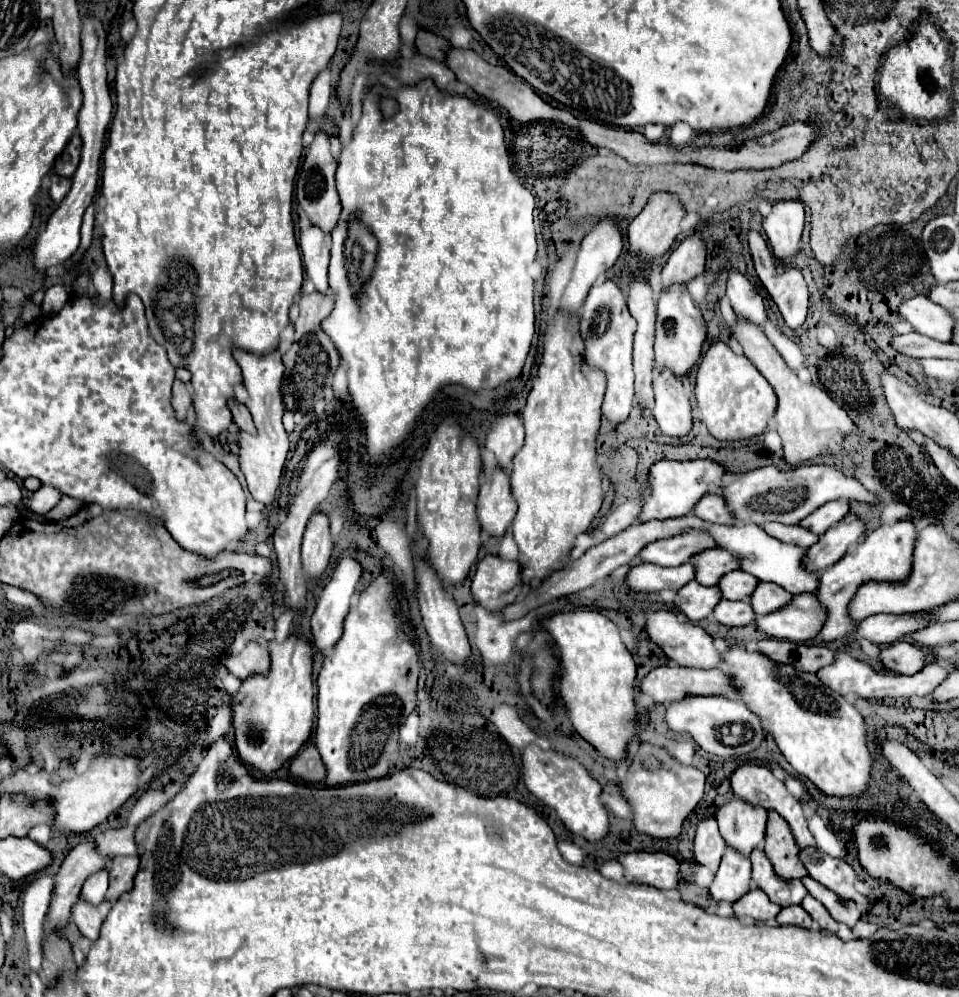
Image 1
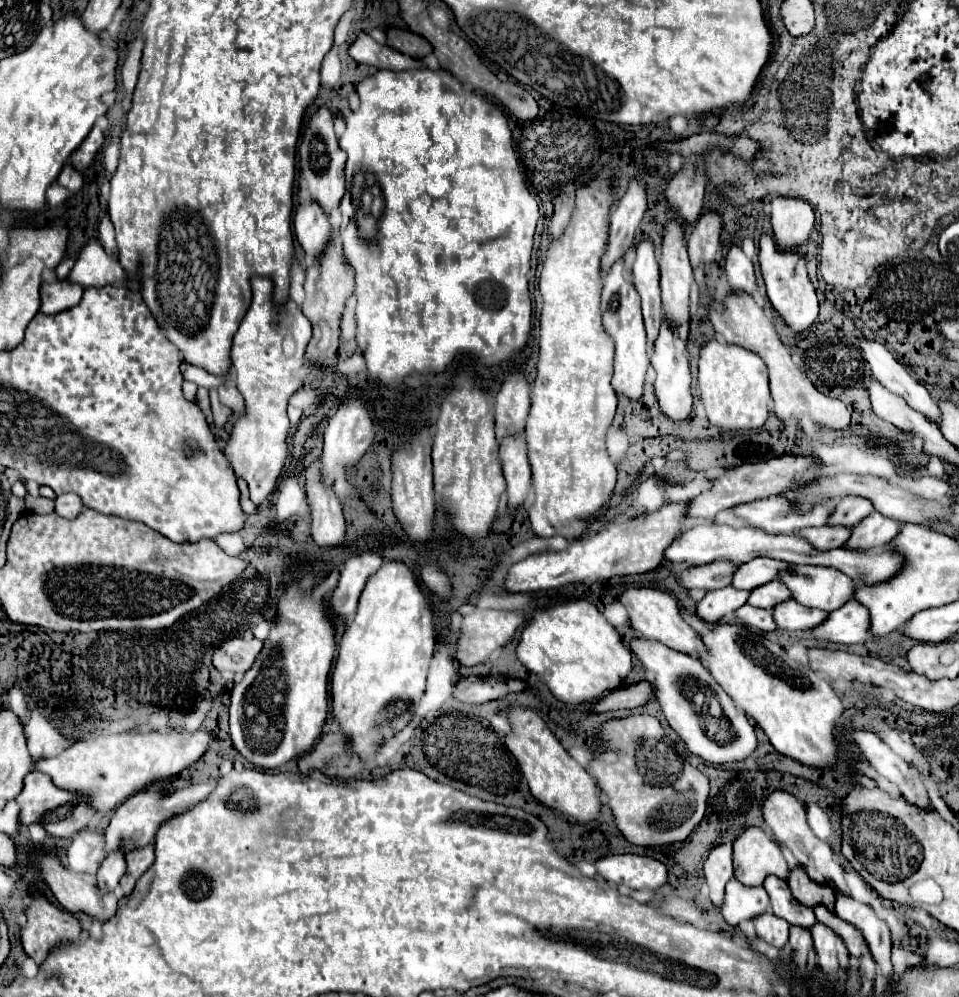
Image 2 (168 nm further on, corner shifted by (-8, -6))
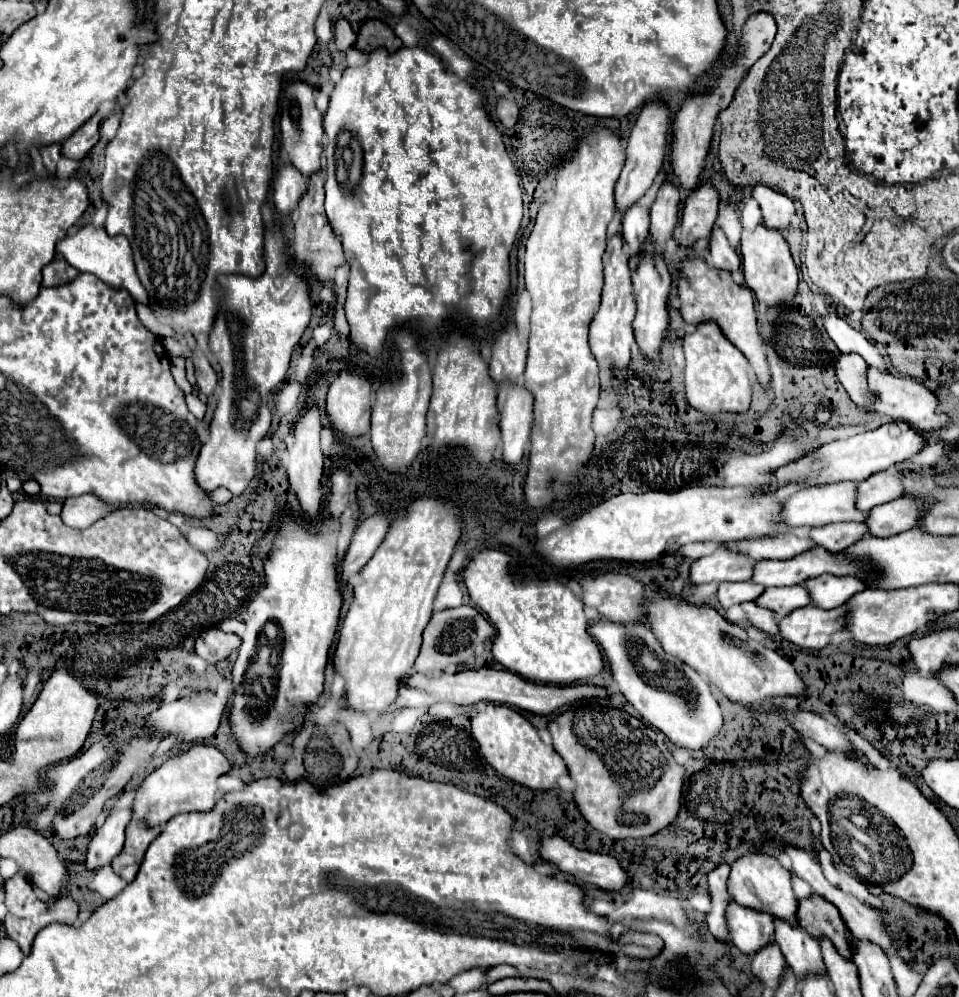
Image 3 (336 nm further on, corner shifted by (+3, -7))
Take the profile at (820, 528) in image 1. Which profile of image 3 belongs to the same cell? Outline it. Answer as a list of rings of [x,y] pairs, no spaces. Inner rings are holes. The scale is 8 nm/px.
[[[884,472],[872,474],[872,478],[856,486],[856,510],[868,512],[872,506],[900,498],[902,492],[904,492],[904,484],[900,478],[888,476]]]

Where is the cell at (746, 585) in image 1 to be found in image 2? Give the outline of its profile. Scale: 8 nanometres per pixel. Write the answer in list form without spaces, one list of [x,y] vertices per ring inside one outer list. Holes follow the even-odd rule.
[[[771,581],[767,585],[753,589],[747,603],[761,607],[761,609],[773,609],[775,605],[789,601],[789,599],[791,599],[791,591],[787,589],[787,585],[783,585],[781,581]]]

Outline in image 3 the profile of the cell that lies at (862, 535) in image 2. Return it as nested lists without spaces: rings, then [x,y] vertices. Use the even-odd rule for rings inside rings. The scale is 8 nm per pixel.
[[[898,498],[880,506],[874,506],[868,514],[864,524],[868,526],[868,536],[888,538],[900,532],[910,530],[918,524],[924,506],[910,498]]]

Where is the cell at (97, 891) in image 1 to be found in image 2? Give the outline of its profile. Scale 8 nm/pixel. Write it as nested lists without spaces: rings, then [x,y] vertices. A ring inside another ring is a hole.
[[[119,845],[119,849],[111,851],[111,855],[107,855],[107,859],[103,859],[99,871],[97,871],[97,883],[101,891],[113,891],[119,885],[121,875],[125,875],[127,863],[125,863],[125,853],[123,853],[123,845]]]

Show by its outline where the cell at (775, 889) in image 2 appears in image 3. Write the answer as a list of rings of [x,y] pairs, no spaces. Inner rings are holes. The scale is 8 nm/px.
[[[774,918],[774,938],[788,966],[792,966],[798,978],[802,978],[808,972],[826,974],[820,946],[804,928],[790,924],[782,918]]]

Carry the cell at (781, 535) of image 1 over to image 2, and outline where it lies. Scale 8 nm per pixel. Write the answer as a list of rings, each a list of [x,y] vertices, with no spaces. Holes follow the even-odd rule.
[[[835,525],[835,527],[807,527],[803,531],[799,531],[801,537],[807,537],[807,541],[815,547],[815,549],[835,549],[835,547],[841,547],[843,543],[847,543],[847,539],[851,537],[851,527],[841,527],[841,525]]]

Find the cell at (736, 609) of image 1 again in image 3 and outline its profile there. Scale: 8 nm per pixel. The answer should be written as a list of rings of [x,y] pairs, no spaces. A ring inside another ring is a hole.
[[[744,602],[742,610],[746,612],[746,618],[754,628],[764,630],[766,634],[776,634],[778,632],[778,620],[776,620],[774,612],[766,610],[766,608],[760,608],[754,602]]]

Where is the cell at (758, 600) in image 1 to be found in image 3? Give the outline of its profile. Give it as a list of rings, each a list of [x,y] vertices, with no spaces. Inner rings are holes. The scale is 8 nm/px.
[[[818,606],[796,608],[780,618],[780,636],[802,648],[824,648],[830,634],[842,630],[846,608],[818,610]]]

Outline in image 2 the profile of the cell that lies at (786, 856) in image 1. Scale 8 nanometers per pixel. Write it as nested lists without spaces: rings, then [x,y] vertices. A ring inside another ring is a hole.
[[[801,867],[791,871],[787,883],[789,883],[791,893],[795,895],[795,899],[797,899],[801,905],[807,905],[807,907],[827,905],[827,909],[831,909],[831,913],[833,913],[835,893],[831,891],[831,887],[827,889],[827,887],[823,887],[823,885],[813,883]]]

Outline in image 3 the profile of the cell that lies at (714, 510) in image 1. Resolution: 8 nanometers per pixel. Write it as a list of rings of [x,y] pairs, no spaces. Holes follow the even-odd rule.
[[[836,482],[818,488],[804,488],[782,502],[780,522],[784,522],[784,526],[788,528],[800,528],[800,526],[812,528],[812,526],[826,526],[830,522],[846,522],[846,520],[862,522],[864,512],[858,512],[854,508],[854,498],[856,498],[856,484],[852,482]]]

